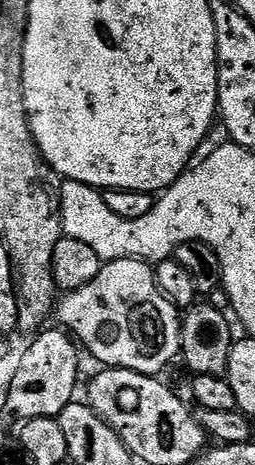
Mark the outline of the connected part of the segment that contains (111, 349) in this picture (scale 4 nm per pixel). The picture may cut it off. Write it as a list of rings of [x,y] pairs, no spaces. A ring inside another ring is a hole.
[[[119,259],[113,263],[104,263],[98,277],[94,277],[90,285],[82,285],[82,289],[67,292],[63,298],[58,303],[58,315],[60,311],[60,319],[65,323],[61,324],[79,340],[83,350],[87,354],[89,351],[105,368],[121,367],[156,377],[175,355],[177,358],[181,354],[182,315],[171,299],[160,290],[153,264],[143,263],[140,259]]]

